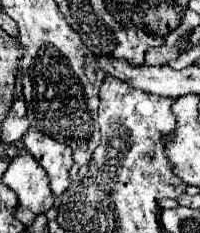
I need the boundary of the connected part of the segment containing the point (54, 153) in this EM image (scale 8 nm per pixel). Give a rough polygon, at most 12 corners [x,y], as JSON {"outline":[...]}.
{"outline":[[37,130],[25,150],[45,168],[55,196],[69,186],[71,148]]}

